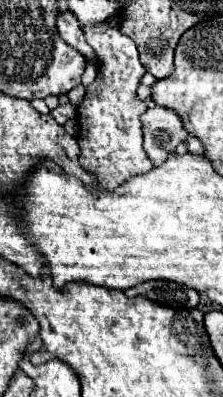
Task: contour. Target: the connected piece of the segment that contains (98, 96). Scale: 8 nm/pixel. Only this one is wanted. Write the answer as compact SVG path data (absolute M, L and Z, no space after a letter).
M109 20L101 24L89 24L83 28L87 44L95 50L97 56L97 78L93 84L87 86L85 98L77 106L77 120L79 120L79 164L97 176L99 188L111 192L121 182L145 174L153 170L151 160L143 150L143 134L141 134L141 120L139 116L147 110L145 102L137 98L139 78L145 74L143 64L139 62L137 46L131 38L121 34L121 30Z

